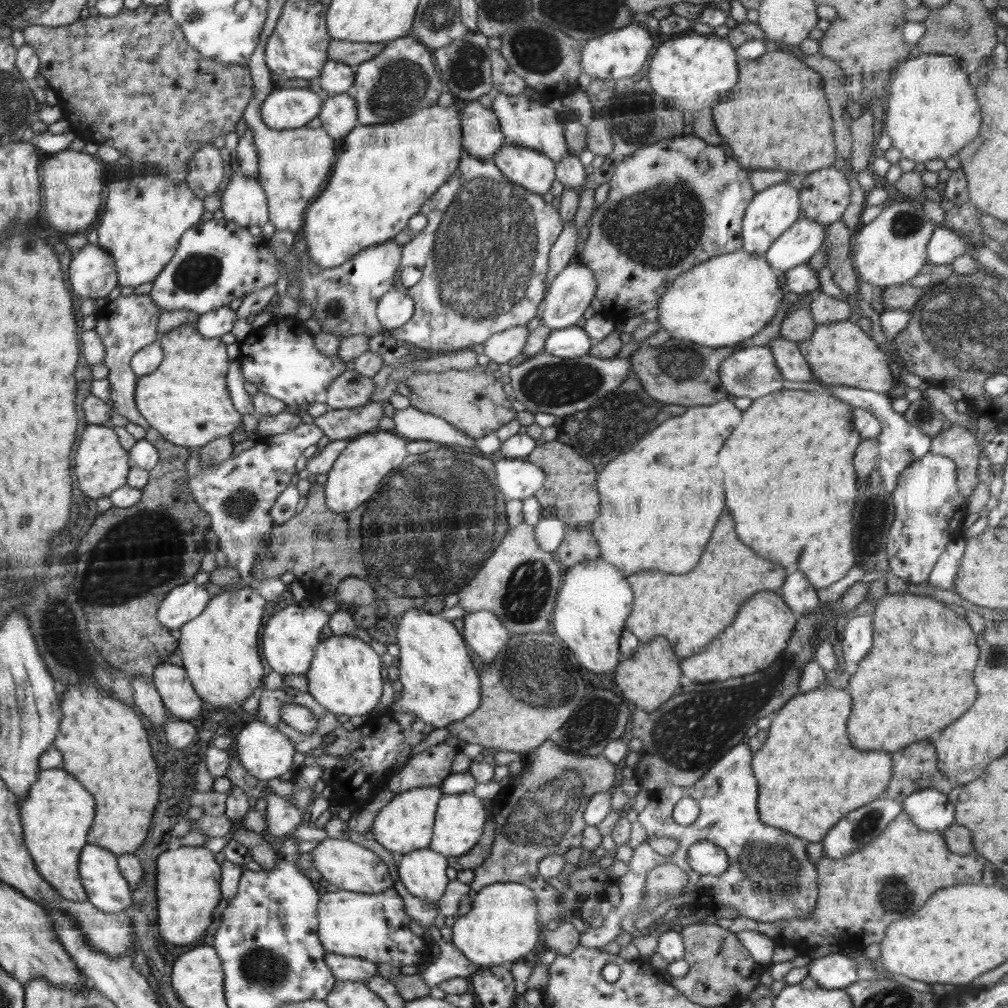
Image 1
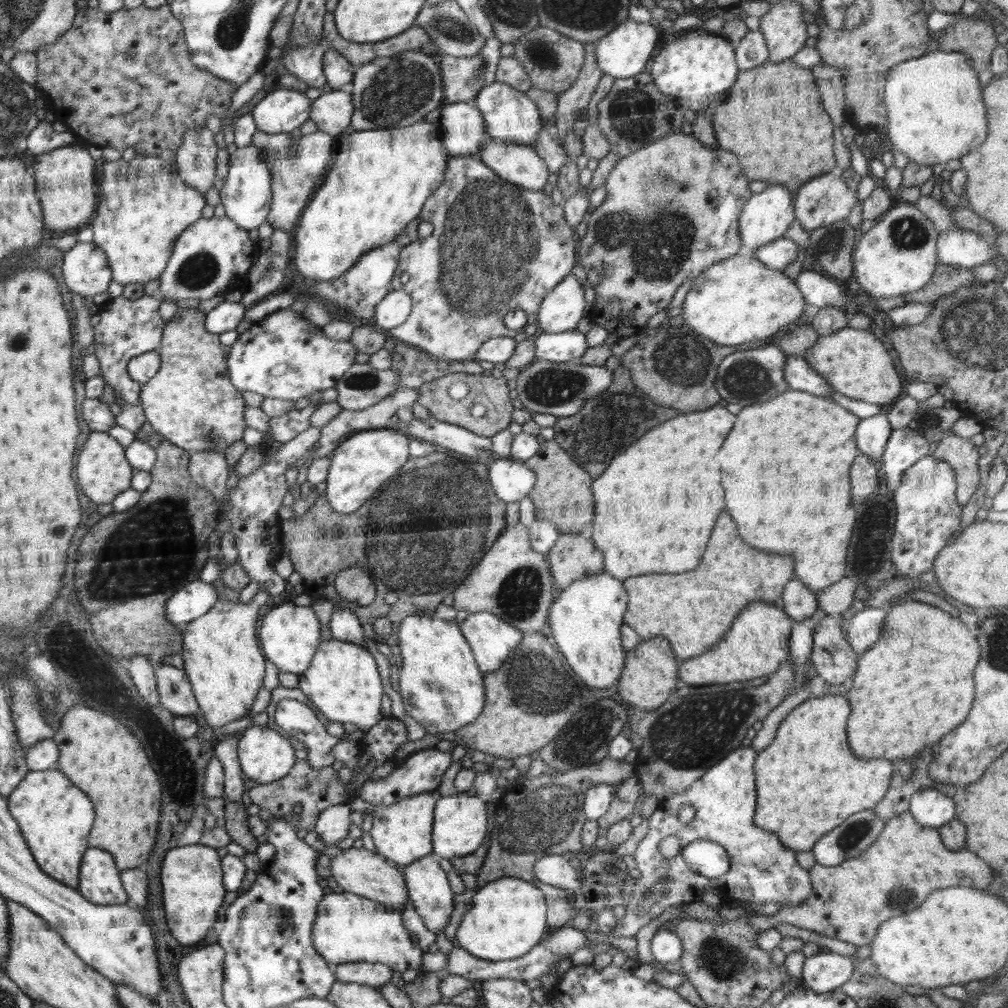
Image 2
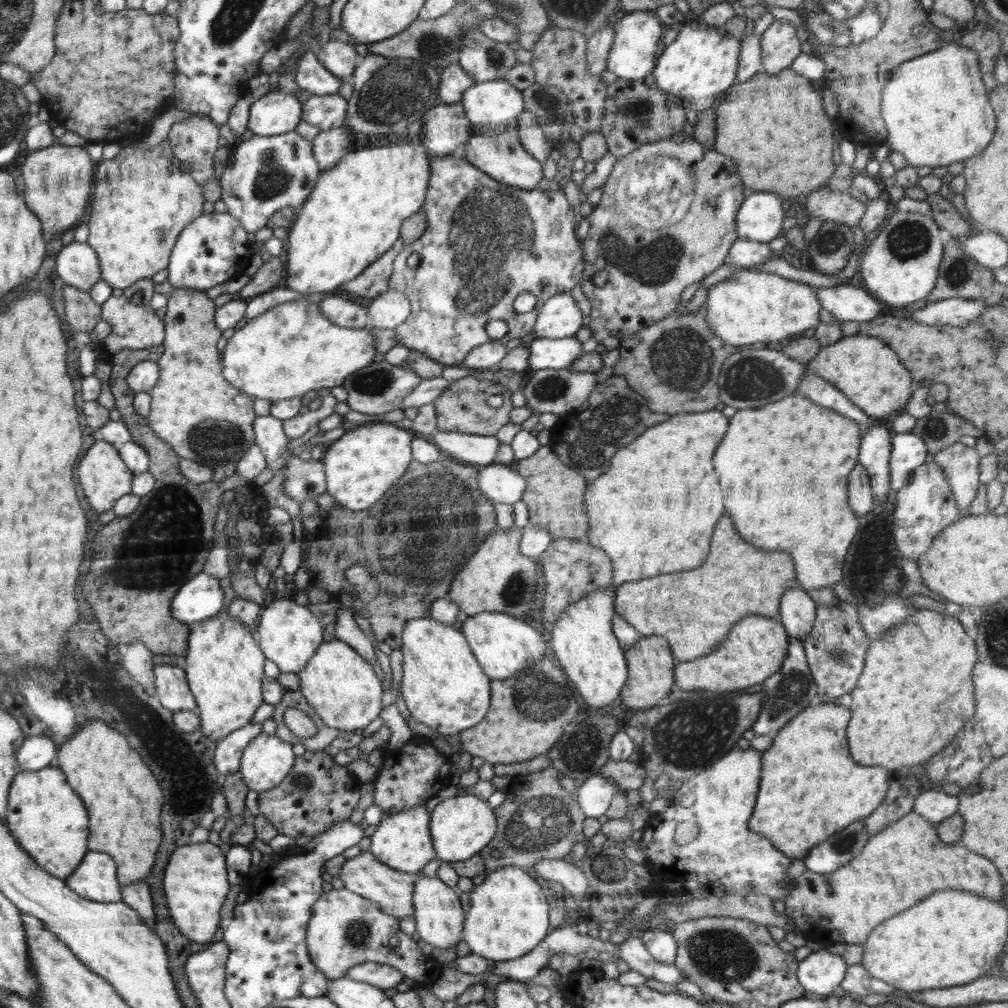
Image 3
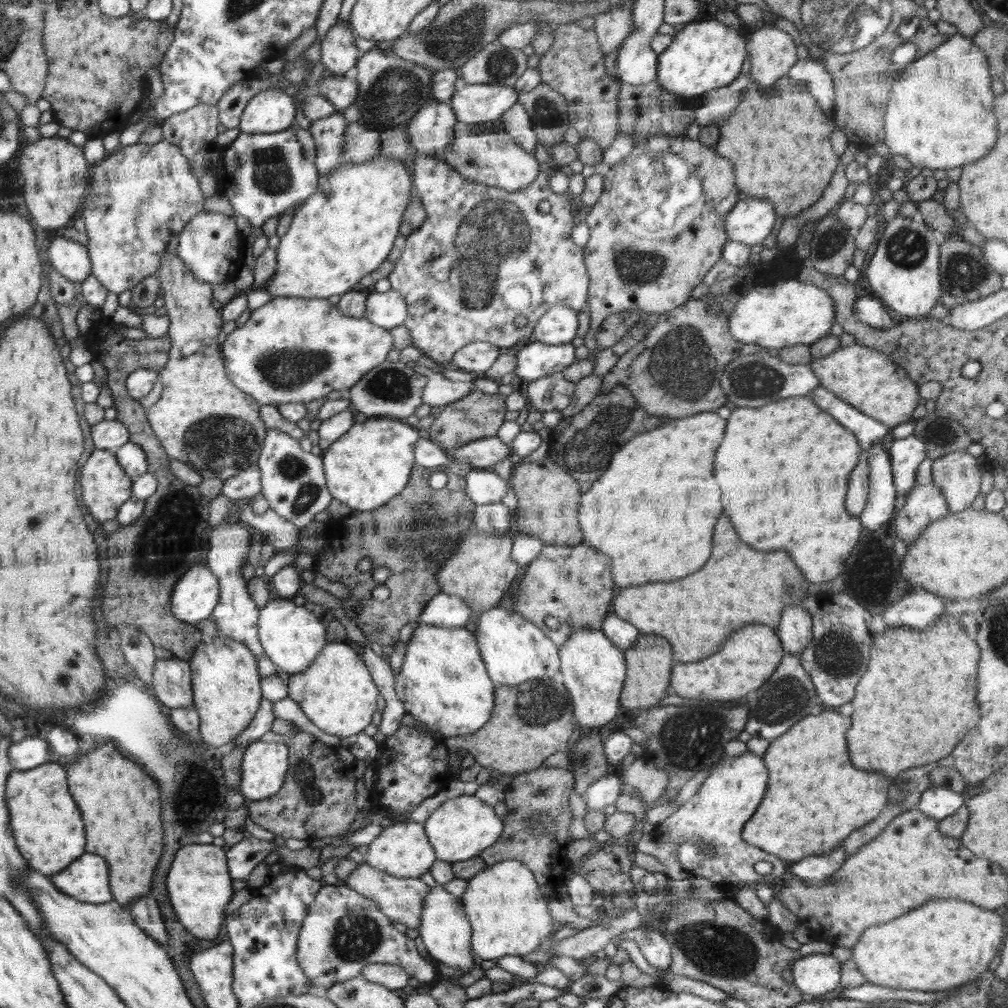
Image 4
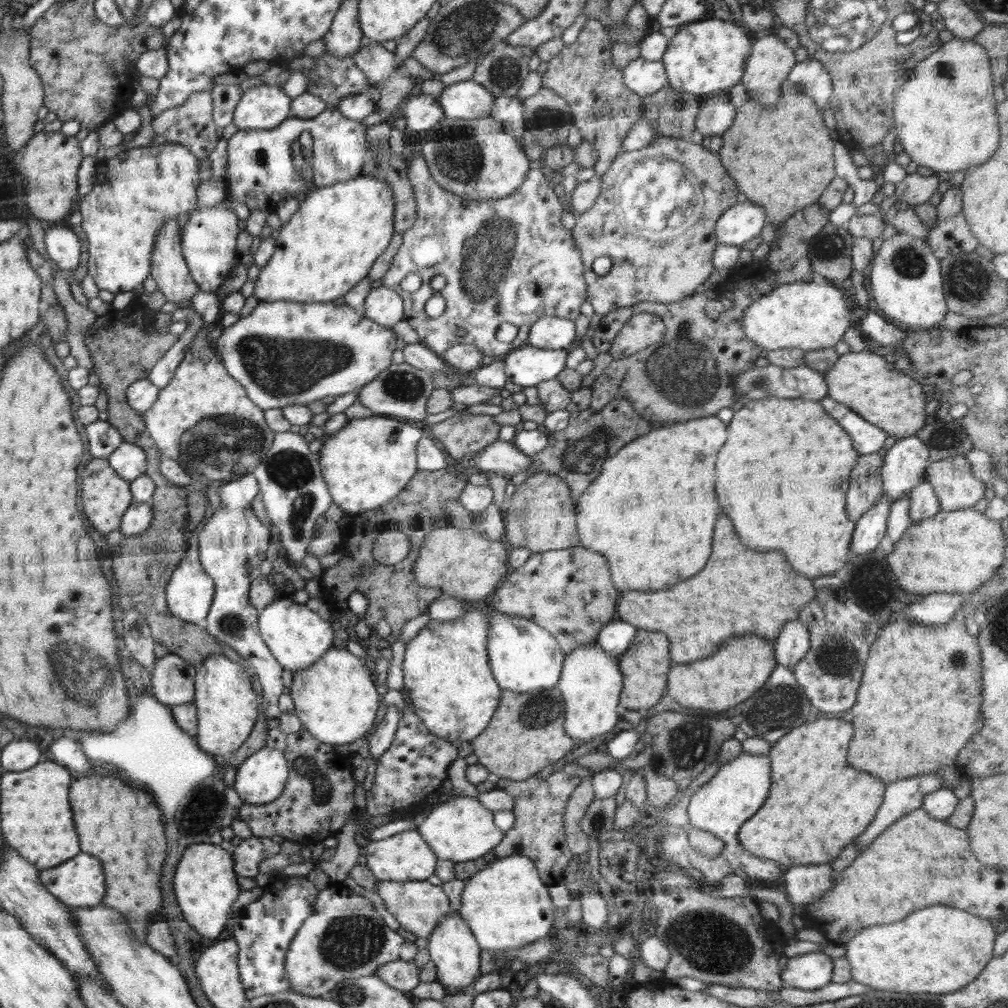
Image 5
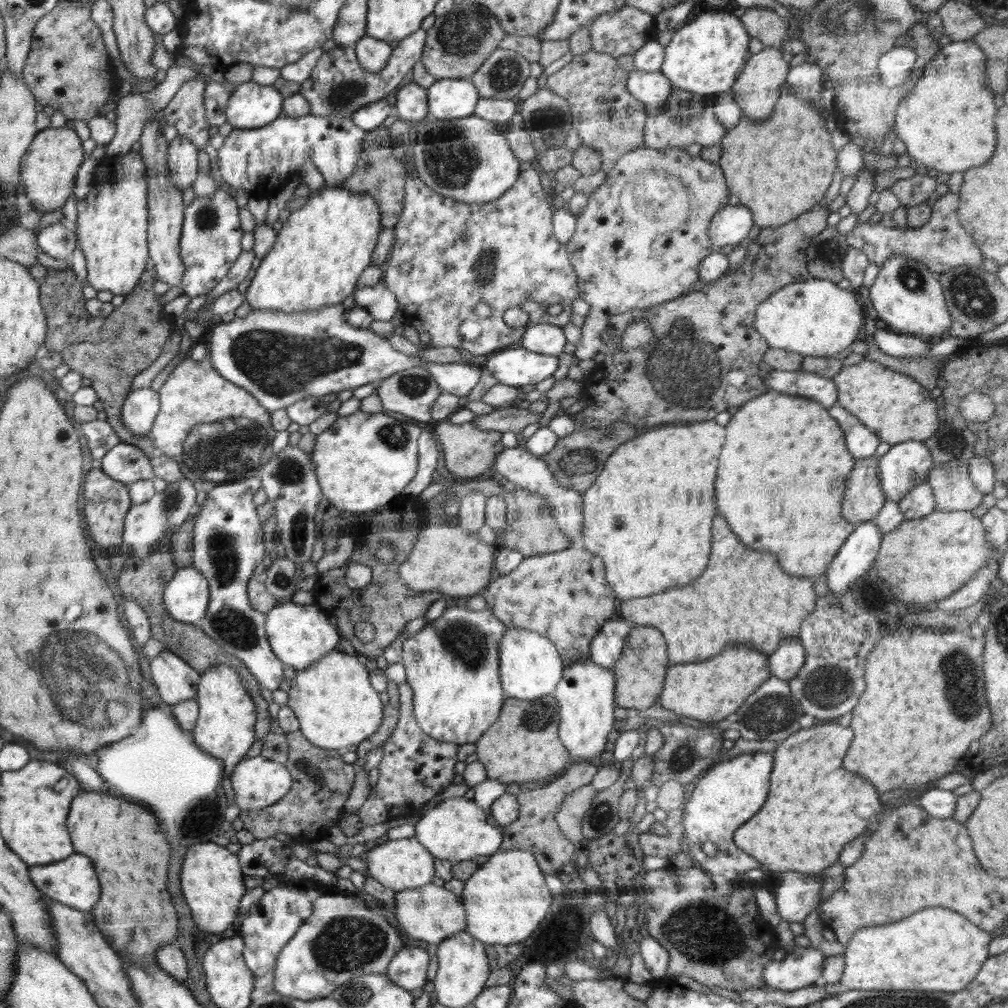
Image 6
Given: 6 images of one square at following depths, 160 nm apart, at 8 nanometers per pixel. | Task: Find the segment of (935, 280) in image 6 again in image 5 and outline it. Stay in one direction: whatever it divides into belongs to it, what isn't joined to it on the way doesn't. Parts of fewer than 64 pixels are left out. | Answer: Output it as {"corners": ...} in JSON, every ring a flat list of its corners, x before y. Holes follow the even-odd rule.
{"corners":[[898,231,897,235,882,243,878,255,873,258,871,263,870,286,872,287,872,296,874,296,874,302,878,304,878,308,882,310,886,319,900,324,902,328,908,331,937,327,940,321,944,319,949,310,946,304,941,264,925,239]]}

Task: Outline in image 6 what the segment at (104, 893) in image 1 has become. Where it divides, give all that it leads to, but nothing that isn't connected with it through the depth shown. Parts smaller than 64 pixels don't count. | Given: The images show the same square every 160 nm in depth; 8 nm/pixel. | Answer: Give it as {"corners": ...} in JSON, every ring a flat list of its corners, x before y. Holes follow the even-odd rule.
{"corners":[[74,854,74,858,66,858,66,862,54,862,29,868,29,877,41,889,42,894,51,900,66,903,76,910,90,911,100,898,100,882,96,878,92,860,84,854]]}

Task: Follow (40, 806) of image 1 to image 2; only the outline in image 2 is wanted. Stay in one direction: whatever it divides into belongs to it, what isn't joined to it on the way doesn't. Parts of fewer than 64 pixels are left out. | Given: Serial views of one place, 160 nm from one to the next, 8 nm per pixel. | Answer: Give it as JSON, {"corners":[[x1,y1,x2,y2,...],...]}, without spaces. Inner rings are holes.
{"corners":[[58,768,29,771,8,796,9,810,20,824,38,867,46,875,77,890,82,857,88,850,86,838,94,824,94,806,90,798]]}

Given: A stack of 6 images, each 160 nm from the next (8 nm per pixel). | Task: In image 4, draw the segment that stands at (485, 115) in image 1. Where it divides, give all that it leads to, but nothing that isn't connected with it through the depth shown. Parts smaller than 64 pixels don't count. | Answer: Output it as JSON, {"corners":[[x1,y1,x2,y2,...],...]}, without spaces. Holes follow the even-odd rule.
{"corners":[[450,101,427,102,405,125,418,155,442,154,453,141,453,128,458,124]]}

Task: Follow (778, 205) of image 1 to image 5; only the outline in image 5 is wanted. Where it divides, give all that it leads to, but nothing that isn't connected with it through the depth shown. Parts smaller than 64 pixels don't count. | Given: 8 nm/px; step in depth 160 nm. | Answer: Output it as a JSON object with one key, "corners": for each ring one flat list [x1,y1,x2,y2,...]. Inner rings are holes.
{"corners":[[752,201,736,203,722,213,715,224,718,244,742,246,761,233,765,210]]}

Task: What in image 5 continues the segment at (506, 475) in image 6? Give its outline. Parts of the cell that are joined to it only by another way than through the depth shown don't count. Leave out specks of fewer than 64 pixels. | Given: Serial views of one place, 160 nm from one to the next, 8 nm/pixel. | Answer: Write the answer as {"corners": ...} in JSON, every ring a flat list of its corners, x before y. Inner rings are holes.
{"corners":[[500,439,487,445,482,453,475,456,476,468,483,474,491,475,494,472,505,472,512,476,518,472,530,472,532,459,520,452,512,441]]}

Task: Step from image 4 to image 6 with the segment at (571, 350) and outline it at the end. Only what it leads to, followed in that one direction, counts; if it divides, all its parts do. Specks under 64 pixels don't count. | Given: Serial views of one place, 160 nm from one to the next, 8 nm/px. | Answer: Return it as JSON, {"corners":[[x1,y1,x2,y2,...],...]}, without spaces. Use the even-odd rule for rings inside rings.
{"corners":[[523,347,510,348,494,353,484,369,491,372,498,383,520,389,552,377,559,361,556,355,532,353]]}

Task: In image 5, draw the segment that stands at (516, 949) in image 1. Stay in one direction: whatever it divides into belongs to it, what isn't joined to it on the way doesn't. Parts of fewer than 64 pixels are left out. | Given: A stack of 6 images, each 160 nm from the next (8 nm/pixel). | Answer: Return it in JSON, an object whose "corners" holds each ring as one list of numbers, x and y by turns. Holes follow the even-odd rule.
{"corners":[[513,854,488,864,483,870,465,881,458,913,470,927,472,935,481,949,510,950,520,949,549,936,550,928,554,924,553,908,549,889,539,877,534,862,531,862,531,858,526,855]]}

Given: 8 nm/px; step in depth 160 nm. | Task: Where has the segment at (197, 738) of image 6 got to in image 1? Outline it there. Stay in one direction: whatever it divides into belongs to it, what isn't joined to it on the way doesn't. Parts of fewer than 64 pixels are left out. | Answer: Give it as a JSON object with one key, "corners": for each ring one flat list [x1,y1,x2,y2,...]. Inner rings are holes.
{"corners":[[242,585,231,587,225,593,216,595,204,613,180,629,181,645,178,646,178,650,182,654,183,666,192,680,196,693,205,699,206,704,210,704,212,708,233,709,240,706,241,702,244,702,253,693,254,688,258,688,258,684,264,676,264,666,262,666,256,644,259,644,258,630,262,624,266,602,266,598,257,590]]}

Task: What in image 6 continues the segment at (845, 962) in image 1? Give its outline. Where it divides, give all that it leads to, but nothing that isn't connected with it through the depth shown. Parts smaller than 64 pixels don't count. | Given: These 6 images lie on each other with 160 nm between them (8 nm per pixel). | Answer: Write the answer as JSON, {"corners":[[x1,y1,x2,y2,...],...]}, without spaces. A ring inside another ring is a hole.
{"corners":[[797,946,782,960,772,959,763,970,766,986,780,990,808,987,821,978,826,957,812,947]]}

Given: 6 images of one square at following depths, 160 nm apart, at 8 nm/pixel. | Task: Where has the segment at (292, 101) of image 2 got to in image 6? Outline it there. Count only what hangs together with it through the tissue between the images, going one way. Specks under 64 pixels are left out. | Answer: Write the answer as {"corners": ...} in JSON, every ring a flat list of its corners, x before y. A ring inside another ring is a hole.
{"corners":[[252,80,231,87,226,121,236,129,251,129,271,125,282,110,282,96,272,85,261,85]]}

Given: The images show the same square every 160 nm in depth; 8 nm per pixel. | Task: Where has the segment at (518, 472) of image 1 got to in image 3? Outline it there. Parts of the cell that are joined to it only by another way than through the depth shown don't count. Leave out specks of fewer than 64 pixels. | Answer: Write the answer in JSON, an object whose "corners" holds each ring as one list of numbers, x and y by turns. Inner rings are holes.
{"corners":[[492,463,478,473,477,487,494,503,514,504,521,500,526,479,518,474,514,465]]}

